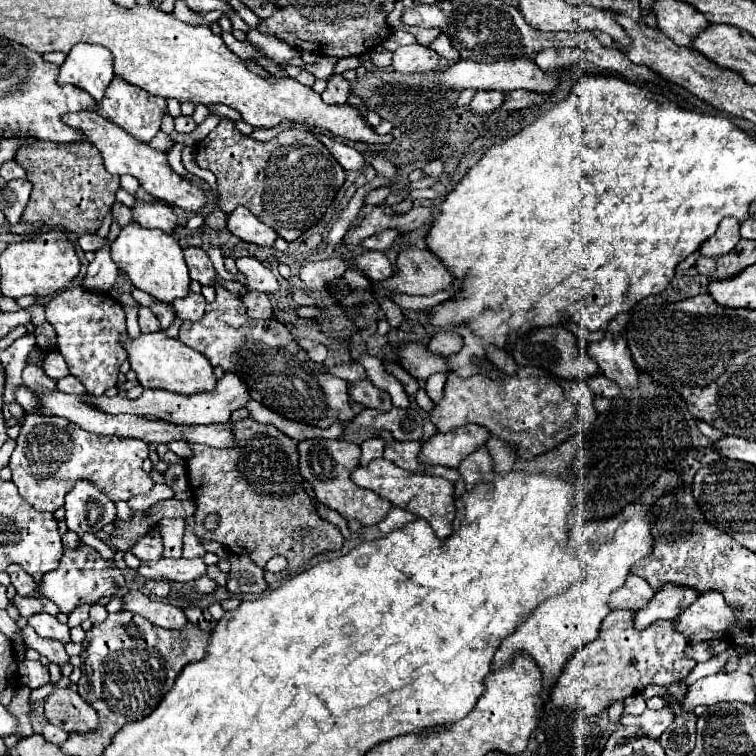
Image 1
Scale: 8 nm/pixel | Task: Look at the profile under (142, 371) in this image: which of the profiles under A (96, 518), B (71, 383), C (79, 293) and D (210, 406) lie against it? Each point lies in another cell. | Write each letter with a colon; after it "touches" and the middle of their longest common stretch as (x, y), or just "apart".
A: apart
B: apart
C: touches (121, 344)
D: touches (179, 392)

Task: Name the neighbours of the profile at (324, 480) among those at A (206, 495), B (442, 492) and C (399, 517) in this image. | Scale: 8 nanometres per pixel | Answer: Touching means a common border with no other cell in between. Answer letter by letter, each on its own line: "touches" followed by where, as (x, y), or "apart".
A: touches (298, 463)
B: touches (366, 487)
C: touches (385, 515)

